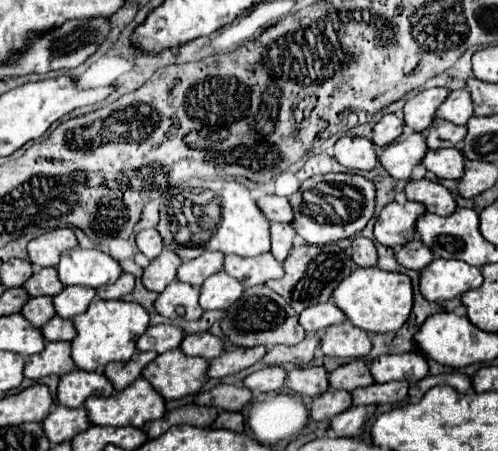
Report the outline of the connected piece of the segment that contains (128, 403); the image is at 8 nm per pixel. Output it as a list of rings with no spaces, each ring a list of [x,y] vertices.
[[[144,377],[112,397],[94,395],[84,403],[84,407],[88,409],[94,425],[114,427],[144,427],[144,423],[166,415],[164,397],[158,395],[158,391]]]

